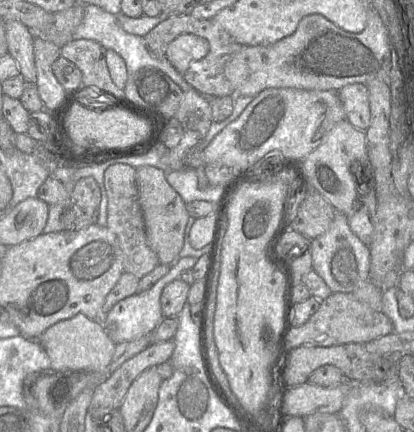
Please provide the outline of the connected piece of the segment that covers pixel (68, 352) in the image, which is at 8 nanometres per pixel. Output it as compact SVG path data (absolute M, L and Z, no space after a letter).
M82 313L61 320L49 327L40 337L39 343L45 350L54 371L84 371L102 373L112 360L116 343L98 323Z

